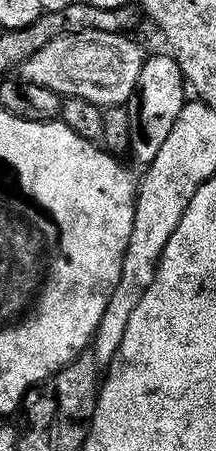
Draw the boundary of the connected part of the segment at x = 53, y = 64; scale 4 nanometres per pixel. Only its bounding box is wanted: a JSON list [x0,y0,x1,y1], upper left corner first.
[22,32,145,110]

